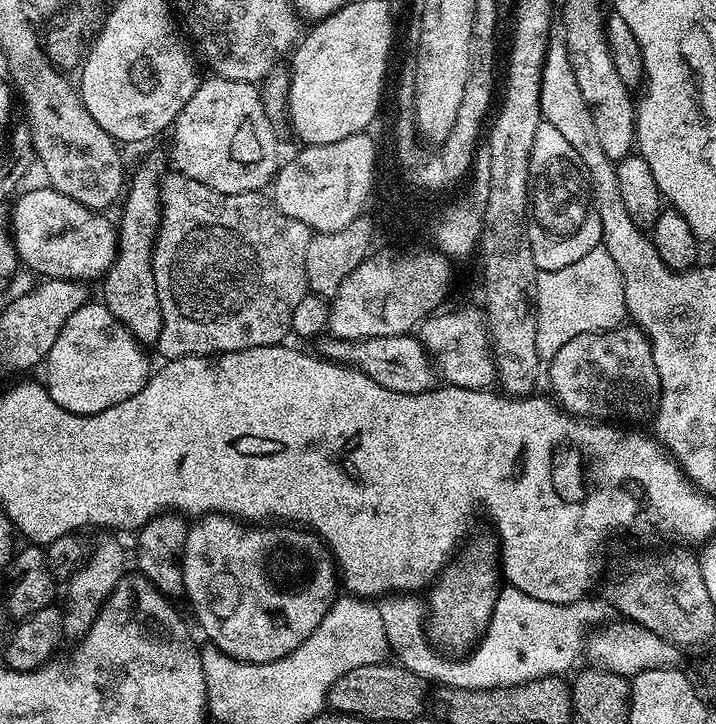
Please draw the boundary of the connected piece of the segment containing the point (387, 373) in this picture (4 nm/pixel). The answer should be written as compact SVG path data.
M328 334L320 342L318 352L323 359L357 368L362 374L374 378L374 382L378 382L378 386L386 386L386 390L391 392L418 394L427 392L437 383L438 377L431 360L428 359L428 351L421 346L415 335L379 336L378 338L350 341L340 340L337 336Z

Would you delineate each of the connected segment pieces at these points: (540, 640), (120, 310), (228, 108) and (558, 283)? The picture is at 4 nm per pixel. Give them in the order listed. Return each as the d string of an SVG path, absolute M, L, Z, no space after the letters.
M504 586L496 599L490 622L470 654L463 658L445 658L426 635L426 608L416 599L412 594L392 594L379 601L391 655L397 656L395 659L401 667L416 673L424 681L457 690L513 688L547 676L563 677L564 672L571 673L577 667L576 659L586 648L586 633L608 624L610 620L610 608L603 599L585 598L573 604L538 602L538 598L522 594L522 590Z
M148 160L136 173L131 173L130 183L123 197L124 213L118 220L118 235L116 238L116 257L102 277L104 296L102 302L131 334L137 345L155 345L156 339L162 334L162 306L158 302L158 286L154 286L154 270L152 269L152 247L156 245L156 231L160 229L160 181L162 171L154 161Z
M215 74L209 77L199 81L193 97L170 128L175 171L222 194L267 189L282 164L282 157L276 145L277 129L262 106L259 87Z
M602 246L590 250L590 254L582 254L578 262L570 262L570 266L557 272L539 271L534 313L537 330L535 341L541 361L552 360L554 354L558 354L558 350L562 350L570 338L578 338L578 334L605 332L621 327L625 323L627 310L618 262L614 262L614 258L610 258Z

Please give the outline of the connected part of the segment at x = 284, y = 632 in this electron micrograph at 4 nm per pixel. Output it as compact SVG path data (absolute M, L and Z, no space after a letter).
M204 514L199 517L189 527L188 533L186 534L186 546L184 547L184 596L186 600L189 600L192 603L192 608L196 611L196 620L200 623L200 628L205 632L206 635L209 636L211 647L217 648L218 650L222 650L226 655L230 658L234 658L235 660L241 660L242 662L250 662L251 664L265 664L266 662L274 662L278 658L282 658L283 656L288 656L296 647L301 644L303 640L307 638L307 636L312 633L314 629L318 627L318 625L322 622L322 618L327 614L328 609L332 607L333 600L337 599L338 596L338 569L336 567L336 561L332 558L326 558L326 560L332 560L328 564L324 564L324 555L328 553L328 549L325 546L324 542L320 540L316 534L310 530L305 530L300 526L289 526L284 522L256 522L256 523L248 523L242 520L237 520L234 516L226 516L223 514Z

